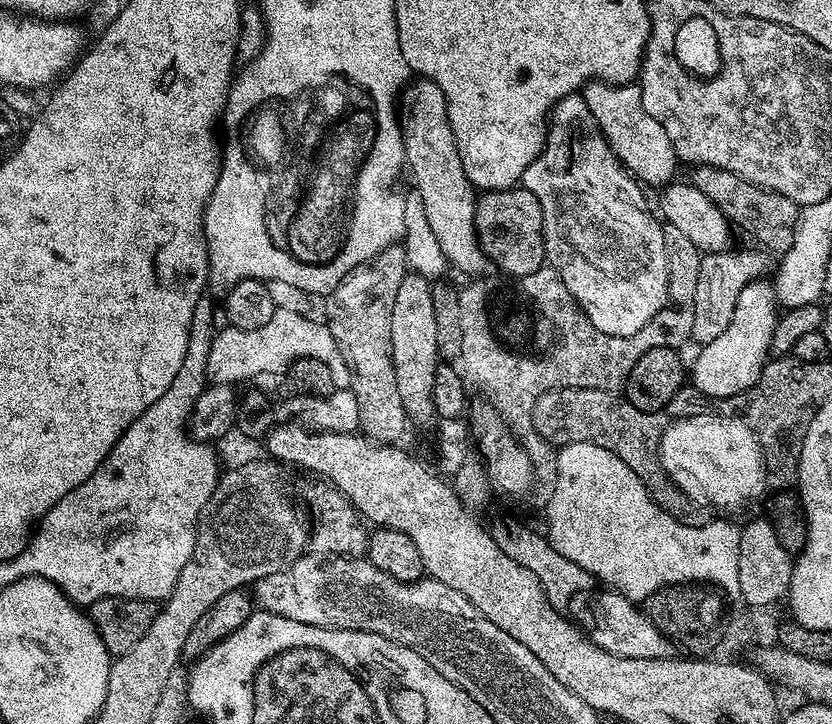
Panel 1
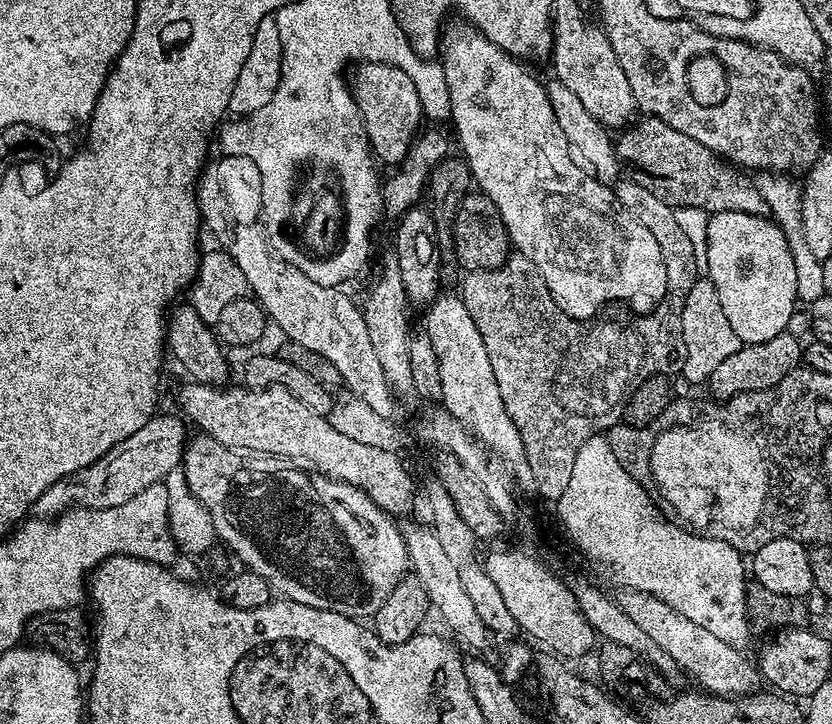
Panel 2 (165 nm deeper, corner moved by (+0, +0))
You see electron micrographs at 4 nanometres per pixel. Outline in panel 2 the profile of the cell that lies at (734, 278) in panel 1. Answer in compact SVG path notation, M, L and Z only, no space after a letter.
M700 278L688 286L679 324L682 326L682 338L686 342L686 362L682 375L690 378L694 386L703 385L710 374L714 374L714 369L720 363L728 362L734 350L738 350L741 345L740 339L730 330L730 322L726 322L726 314L722 314L722 306L711 280Z

